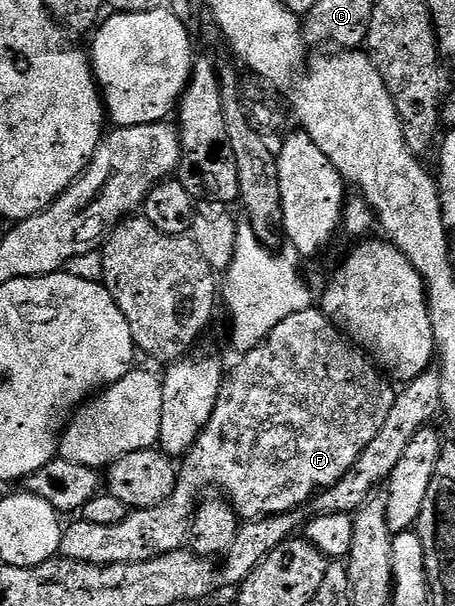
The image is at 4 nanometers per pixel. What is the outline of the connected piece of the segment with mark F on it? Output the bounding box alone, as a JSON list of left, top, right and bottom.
[59,310,396,564]

